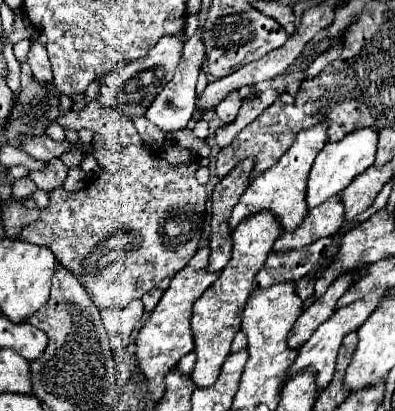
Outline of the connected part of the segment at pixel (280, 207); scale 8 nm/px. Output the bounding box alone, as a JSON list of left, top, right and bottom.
[229,124,327,232]

